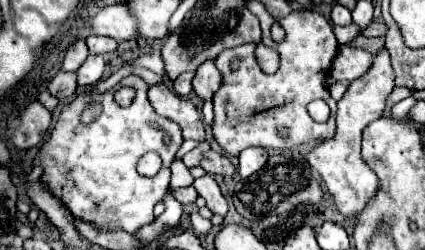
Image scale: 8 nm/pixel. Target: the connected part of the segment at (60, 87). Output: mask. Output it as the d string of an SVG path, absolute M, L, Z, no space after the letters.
M58 72L48 84L48 92L52 96L56 96L58 100L66 100L76 90L78 90L78 84L76 84L76 74L74 72Z

